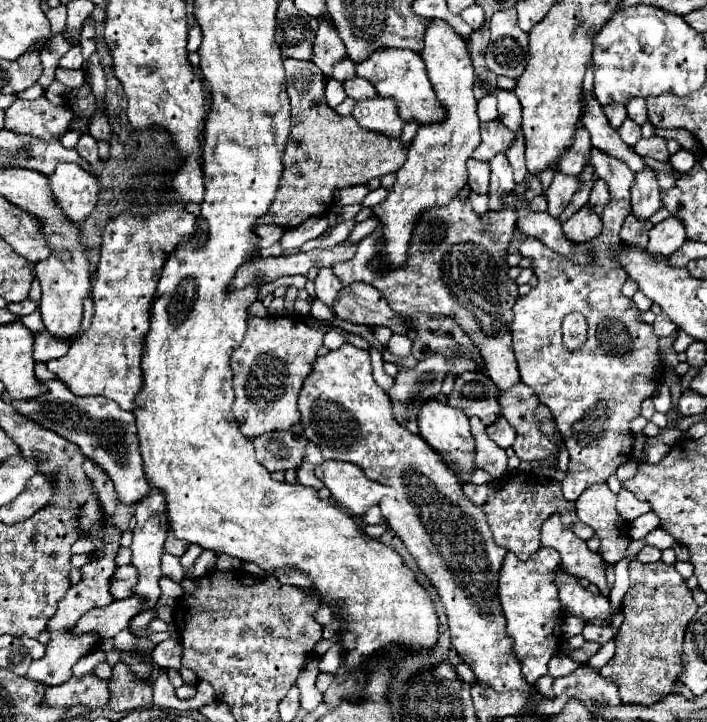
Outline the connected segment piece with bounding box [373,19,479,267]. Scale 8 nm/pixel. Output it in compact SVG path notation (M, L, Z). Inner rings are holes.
M431 19L425 27L425 47L421 59L427 65L427 73L433 85L437 99L445 109L445 119L435 123L419 125L419 131L411 143L409 157L405 165L397 171L397 181L391 187L387 199L373 207L373 215L379 217L383 225L385 247L379 251L381 257L375 259L377 265L401 267L407 259L407 243L411 239L413 223L425 207L445 205L453 199L467 183L465 161L471 157L473 149L479 143L479 117L475 113L477 101L473 97L475 69L467 41L443 19Z

